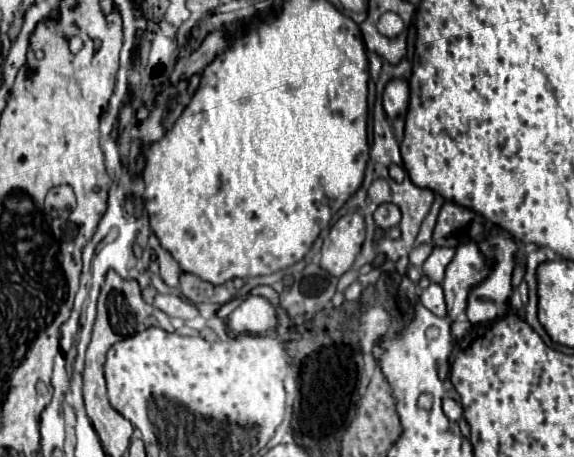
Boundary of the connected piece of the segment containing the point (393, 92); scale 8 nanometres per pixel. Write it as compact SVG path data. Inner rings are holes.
M393 79L387 83L383 93L383 107L389 119L395 119L397 115L407 111L409 103L409 83L405 79Z

